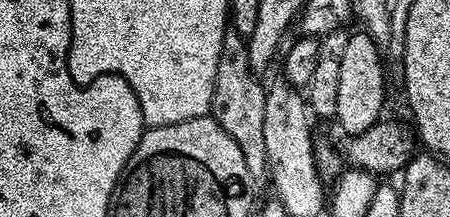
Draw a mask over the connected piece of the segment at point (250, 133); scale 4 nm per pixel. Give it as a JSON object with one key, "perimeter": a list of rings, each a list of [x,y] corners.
{"perimeter":[[[225,29],[222,51],[218,55],[210,116],[219,123],[222,131],[226,131],[226,135],[230,135],[230,139],[234,139],[234,143],[238,143],[242,159],[246,159],[246,167],[250,167],[250,175],[254,179],[263,178],[268,168],[266,138],[262,131],[266,116],[266,85],[260,80],[250,67],[246,38],[236,29]]]}

